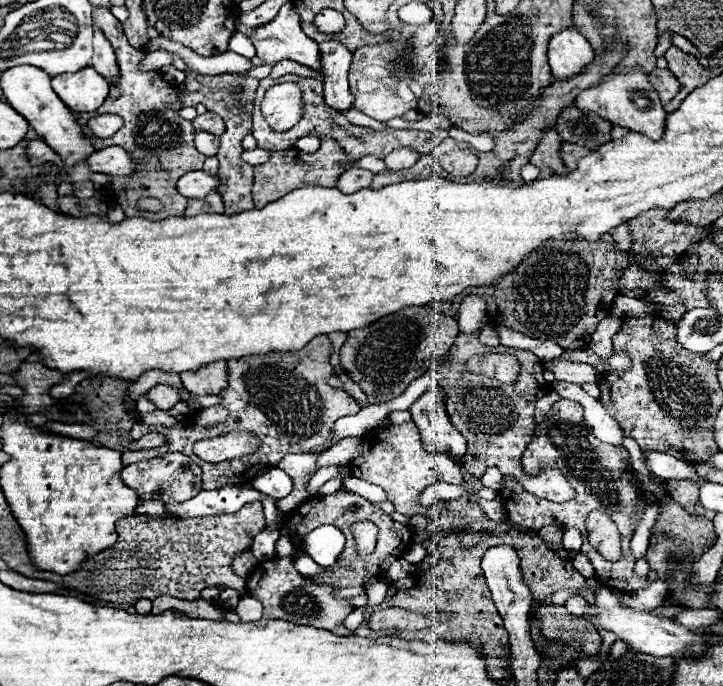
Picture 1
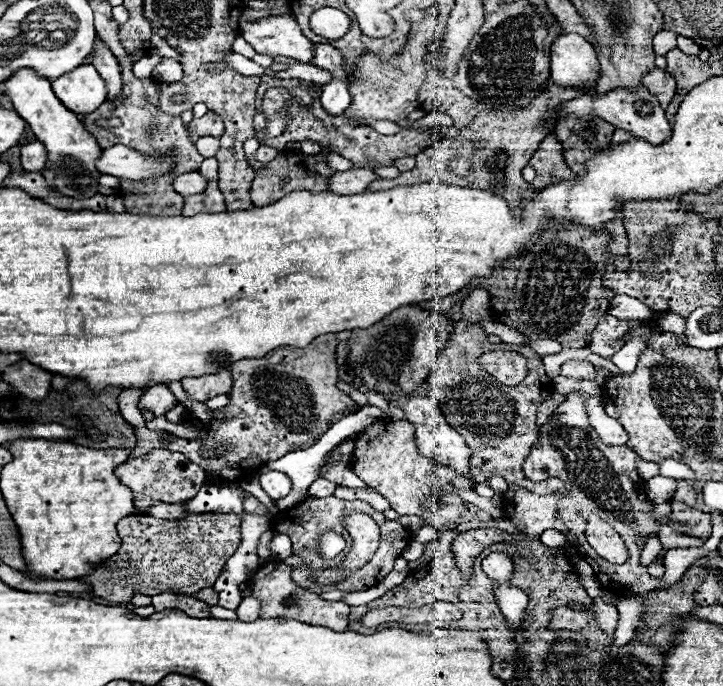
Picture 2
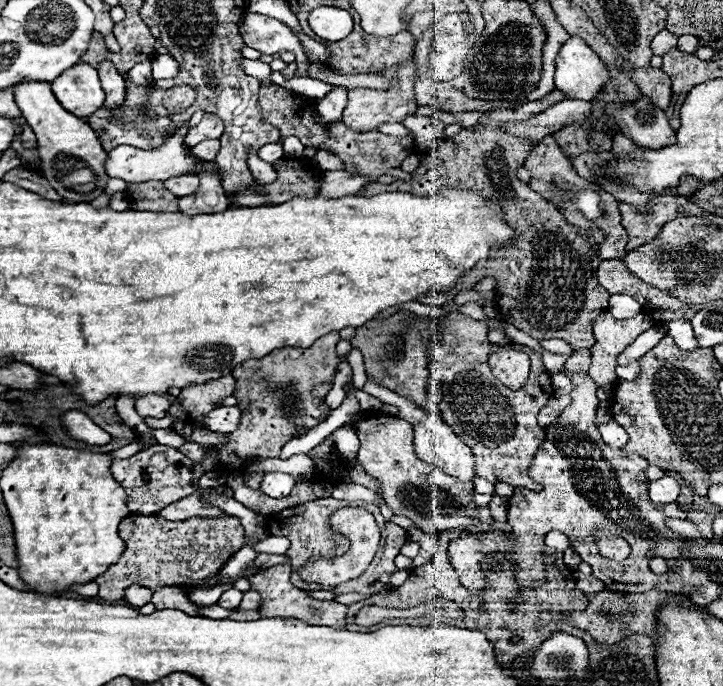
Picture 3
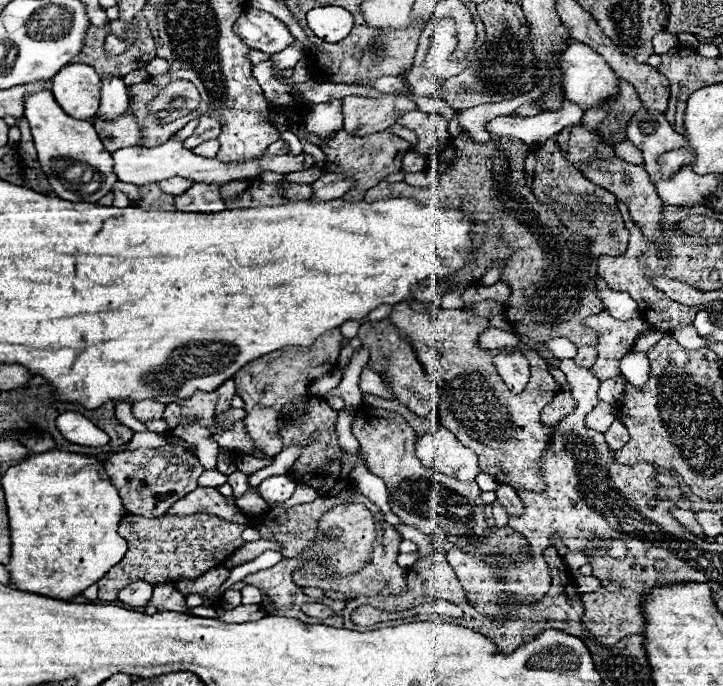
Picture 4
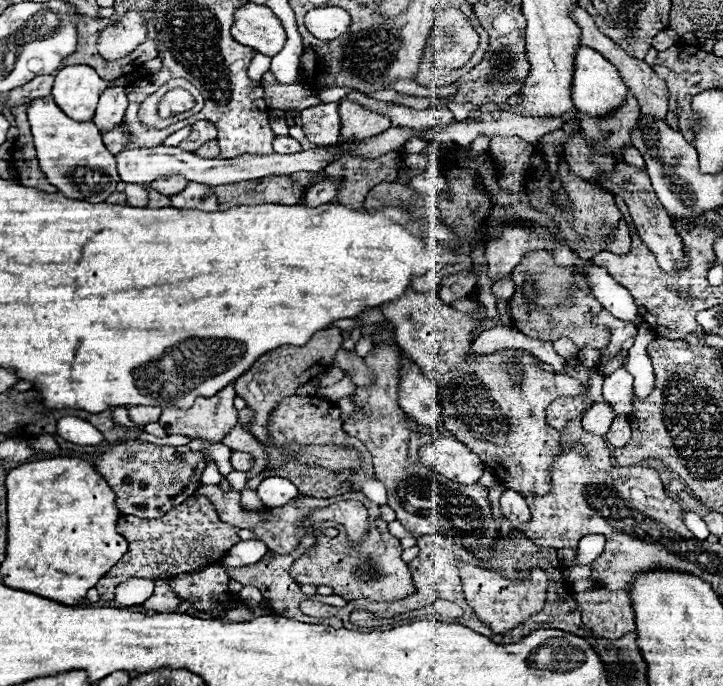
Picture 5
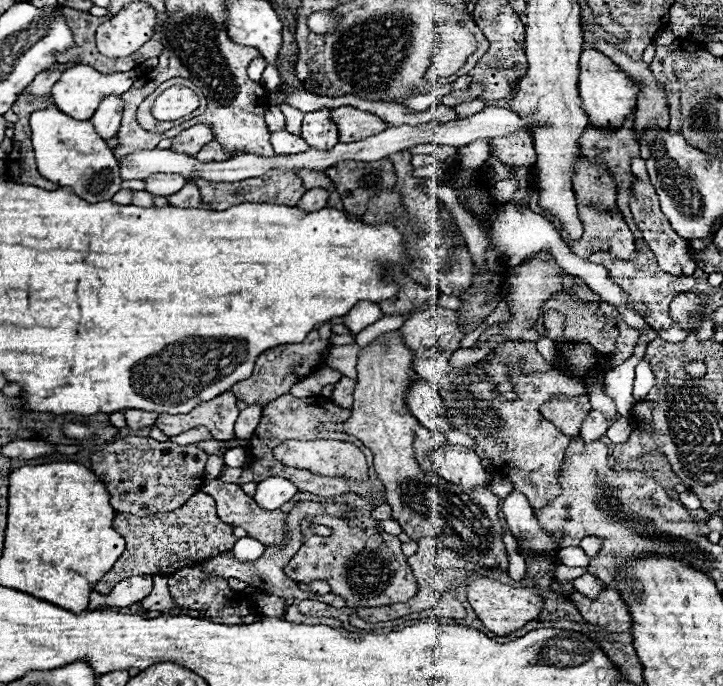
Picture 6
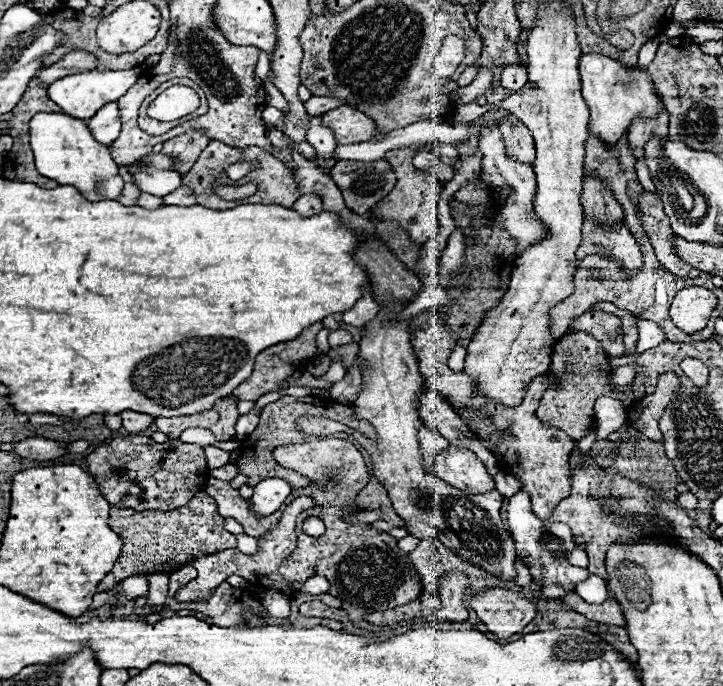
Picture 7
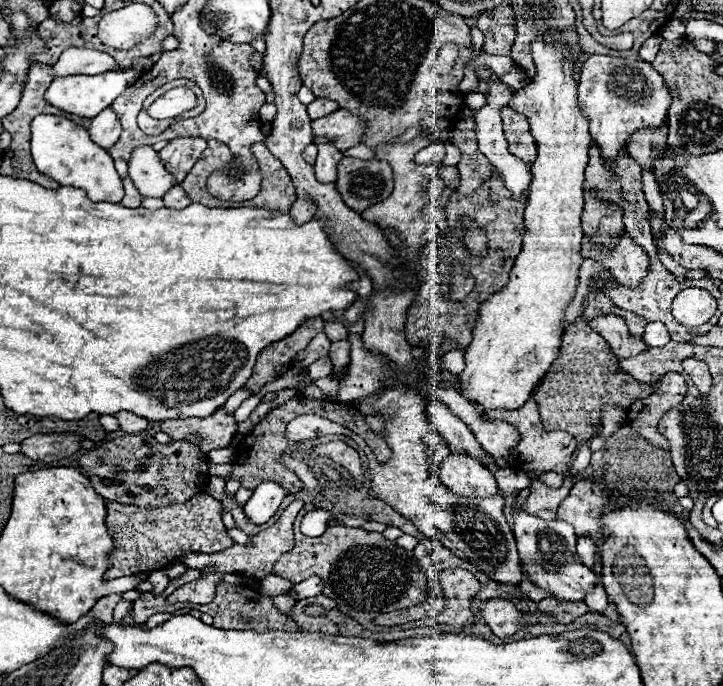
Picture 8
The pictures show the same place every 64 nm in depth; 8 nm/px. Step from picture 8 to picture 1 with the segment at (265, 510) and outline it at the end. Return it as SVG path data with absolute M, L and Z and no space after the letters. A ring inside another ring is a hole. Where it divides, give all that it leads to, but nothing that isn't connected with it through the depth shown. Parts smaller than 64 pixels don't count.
M266 468L256 476L254 488L268 494L268 496L272 496L272 498L276 498L276 500L280 500L280 498L290 494L292 478L286 472L278 470L278 468Z

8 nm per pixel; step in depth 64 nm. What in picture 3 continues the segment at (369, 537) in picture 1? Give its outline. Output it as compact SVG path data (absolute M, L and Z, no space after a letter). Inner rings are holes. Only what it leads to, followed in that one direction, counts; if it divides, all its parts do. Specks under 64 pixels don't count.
M352 506L340 508L338 512L334 512L334 516L330 516L330 528L332 530L340 530L340 534L350 540L350 548L348 548L348 552L344 556L330 558L329 560L309 561L306 566L299 569L301 577L308 582L322 585L338 585L346 582L346 580L354 580L370 566L370 560L374 558L374 554L378 550L380 528L376 526L374 516L368 510L364 510L364 508L358 508L358 506L354 506L354 508Z

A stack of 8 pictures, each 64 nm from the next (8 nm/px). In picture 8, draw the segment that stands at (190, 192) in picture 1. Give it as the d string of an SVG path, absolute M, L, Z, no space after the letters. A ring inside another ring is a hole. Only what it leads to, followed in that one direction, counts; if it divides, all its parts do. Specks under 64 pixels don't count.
M152 146L134 148L128 160L128 174L142 196L162 198L174 186L174 176L166 172L158 152Z

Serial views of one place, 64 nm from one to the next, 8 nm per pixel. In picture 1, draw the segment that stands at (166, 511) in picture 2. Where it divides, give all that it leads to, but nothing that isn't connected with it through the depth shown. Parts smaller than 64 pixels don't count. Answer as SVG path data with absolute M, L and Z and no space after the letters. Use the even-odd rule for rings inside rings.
M150 500L150 502L142 502L138 508L136 508L136 514L146 514L146 516L158 516L158 518L164 518L168 516L166 512L166 506L160 502L160 500Z

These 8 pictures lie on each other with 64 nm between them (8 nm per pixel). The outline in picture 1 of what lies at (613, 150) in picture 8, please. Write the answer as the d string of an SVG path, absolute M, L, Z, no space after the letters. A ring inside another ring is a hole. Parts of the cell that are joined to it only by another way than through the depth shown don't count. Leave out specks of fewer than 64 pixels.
M572 28L554 34L548 42L548 64L554 70L554 80L566 80L566 76L582 72L592 58L594 50L590 42Z

